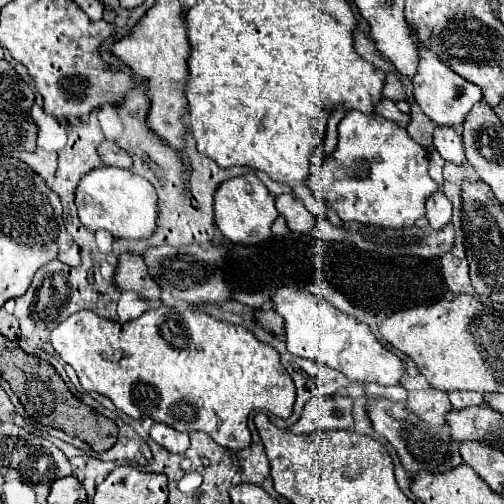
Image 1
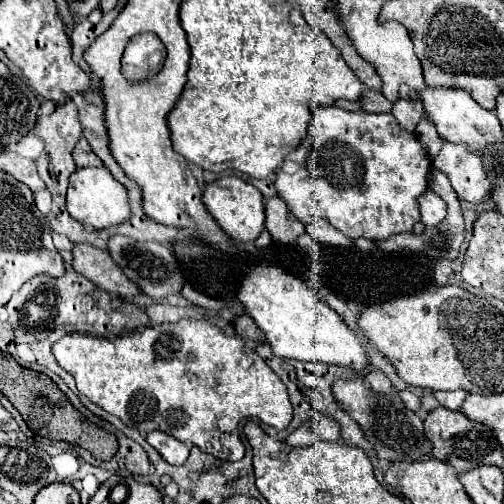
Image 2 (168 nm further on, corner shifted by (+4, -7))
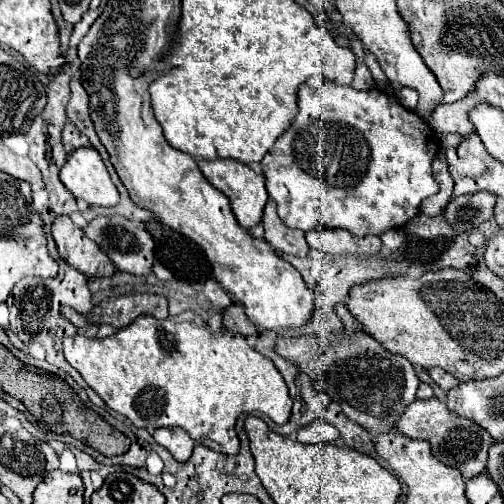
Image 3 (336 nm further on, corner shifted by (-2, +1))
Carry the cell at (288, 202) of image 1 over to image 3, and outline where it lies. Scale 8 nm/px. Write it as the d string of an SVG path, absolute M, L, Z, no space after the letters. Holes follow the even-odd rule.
M267 200L267 204L265 204L263 228L265 228L263 240L269 242L277 252L285 252L285 254L299 256L299 258L305 258L309 254L309 246L305 242L305 234L301 230L287 228L279 220L273 200Z

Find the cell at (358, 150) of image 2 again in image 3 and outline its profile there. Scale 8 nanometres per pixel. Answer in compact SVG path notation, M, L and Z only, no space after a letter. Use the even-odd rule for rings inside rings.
M311 76L297 90L297 116L275 140L275 146L261 160L265 168L267 192L277 204L277 214L289 228L303 232L343 228L357 238L403 228L419 214L423 198L435 194L439 184L433 178L431 162L439 150L439 138L431 126L399 104L399 100L379 88L355 90L339 86L325 76Z

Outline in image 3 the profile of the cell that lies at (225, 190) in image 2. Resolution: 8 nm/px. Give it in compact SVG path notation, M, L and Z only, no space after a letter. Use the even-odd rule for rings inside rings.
M219 158L219 160L199 160L199 168L205 174L205 178L219 188L231 202L231 210L239 222L239 226L253 228L263 218L263 206L267 202L267 190L265 190L265 178L263 174L255 172L251 166L231 160L231 158Z

